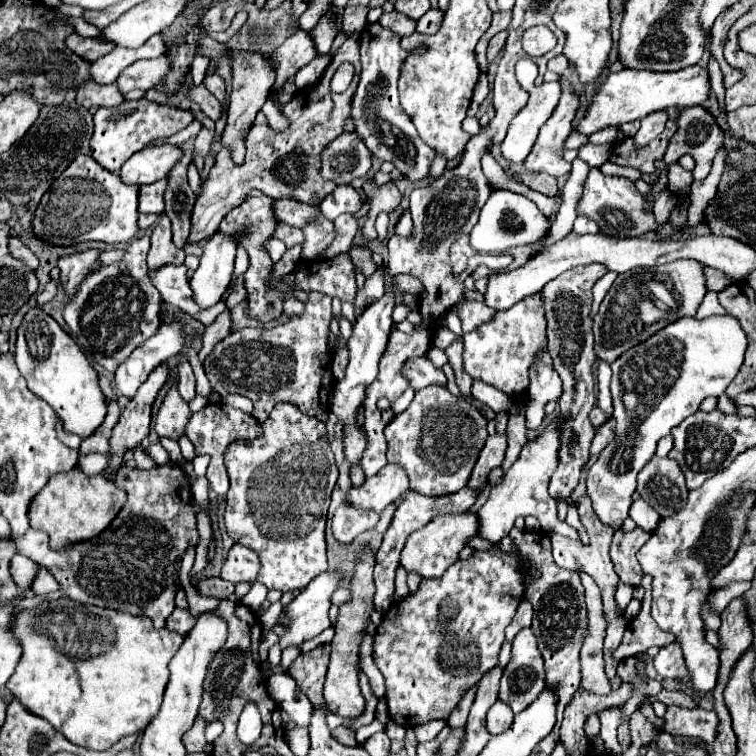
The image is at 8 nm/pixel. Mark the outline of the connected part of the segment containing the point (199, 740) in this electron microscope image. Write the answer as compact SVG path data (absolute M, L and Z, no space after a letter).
M195 719L195 723L193 723L193 727L183 735L183 745L185 745L185 749L189 751L189 753L195 753L195 751L203 751L203 747L205 747L205 721L203 719Z

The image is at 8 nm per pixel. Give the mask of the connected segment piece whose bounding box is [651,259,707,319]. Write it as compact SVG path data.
M679 259L661 267L651 269L651 273L667 283L671 295L677 301L675 319L681 315L695 315L705 293L707 293L707 279L705 279L705 265L693 259Z

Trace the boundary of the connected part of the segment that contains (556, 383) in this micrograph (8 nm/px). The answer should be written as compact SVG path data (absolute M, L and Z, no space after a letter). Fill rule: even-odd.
M543 347L529 369L529 407L527 407L527 427L537 429L545 417L543 405L547 401L557 401L561 395L561 379L557 371L553 369L553 359L549 355L549 349Z

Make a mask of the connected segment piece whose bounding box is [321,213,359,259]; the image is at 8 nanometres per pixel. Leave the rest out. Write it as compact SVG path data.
M343 213L339 215L339 219L335 219L335 225L339 227L339 235L335 239L335 243L321 255L321 257L335 257L339 253L349 251L349 245L355 237L355 233L359 231L359 219L353 213Z

